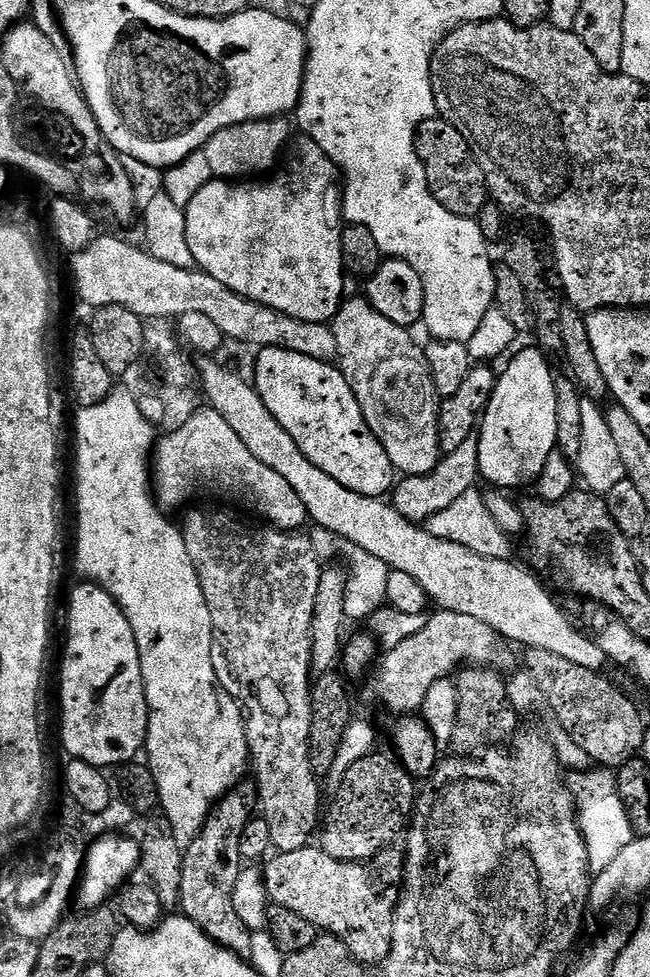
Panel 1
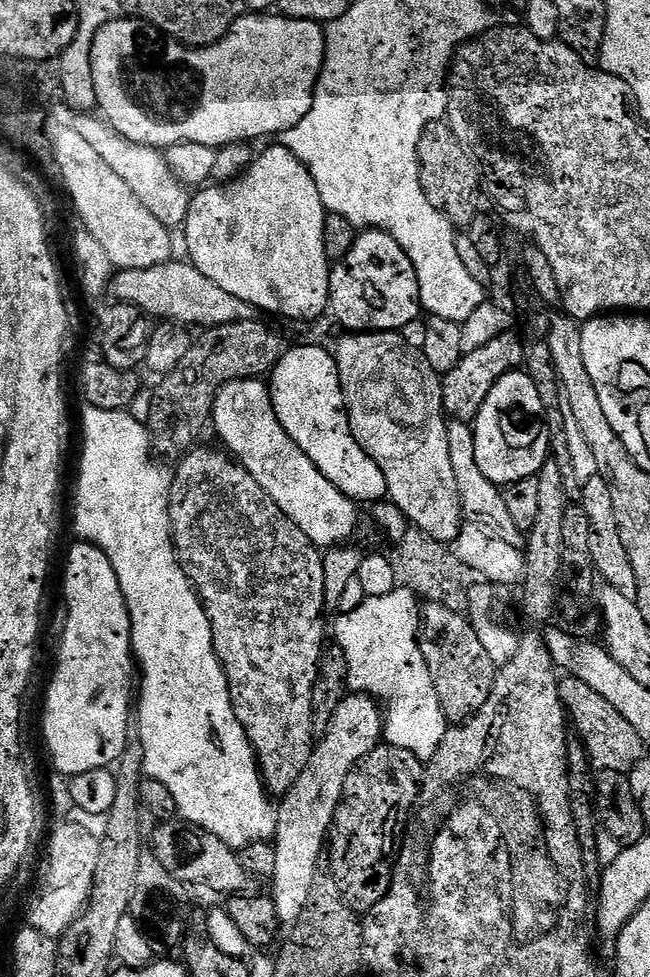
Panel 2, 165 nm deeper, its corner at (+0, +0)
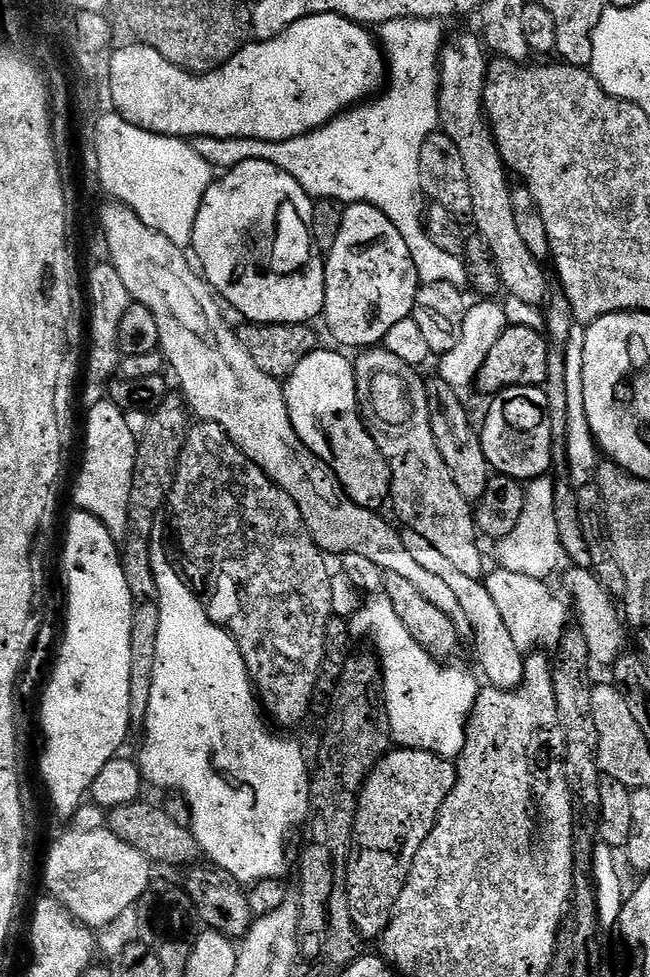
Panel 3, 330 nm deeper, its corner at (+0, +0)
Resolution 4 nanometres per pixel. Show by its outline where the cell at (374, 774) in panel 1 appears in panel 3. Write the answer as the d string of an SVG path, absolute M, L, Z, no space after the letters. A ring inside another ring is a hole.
M397 747L384 753L384 757L372 767L372 772L360 791L356 807L356 821L352 831L352 844L348 847L348 878L346 895L350 918L356 933L365 941L379 941L388 928L394 906L404 889L406 878L412 869L414 858L426 842L430 830L436 825L438 814L456 785L456 765L451 759L428 752L425 749Z

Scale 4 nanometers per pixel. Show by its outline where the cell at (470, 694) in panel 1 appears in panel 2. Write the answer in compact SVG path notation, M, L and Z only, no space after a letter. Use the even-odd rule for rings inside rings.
M429 603L422 612L422 645L449 721L463 722L469 716L481 712L488 705L488 699L498 675L498 667L482 646L481 639L475 634L469 617L463 612L448 609L444 604Z

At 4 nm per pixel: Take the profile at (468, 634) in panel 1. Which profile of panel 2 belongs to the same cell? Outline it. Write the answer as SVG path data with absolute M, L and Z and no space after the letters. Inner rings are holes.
M348 694L337 706L328 733L325 736L323 733L322 739L313 748L302 778L286 794L284 805L279 805L280 821L274 837L278 866L270 879L270 895L276 903L281 925L295 925L313 899L312 887L320 872L320 855L323 852L325 855L346 778L375 748L381 747L384 735L385 717L381 705L370 695Z

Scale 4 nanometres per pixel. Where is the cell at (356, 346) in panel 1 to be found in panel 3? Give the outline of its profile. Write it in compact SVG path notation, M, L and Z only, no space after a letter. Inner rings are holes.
M382 346L363 349L357 356L360 357L355 357L354 360L356 403L360 405L360 416L372 436L373 444L378 446L378 450L388 463L388 469L392 475L390 504L396 507L401 525L422 534L422 538L429 540L430 546L436 547L461 574L466 574L466 578L480 580L485 575L486 569L484 570L484 560L480 557L479 542L481 541L478 539L474 508L451 477L451 472L439 452L438 443L434 441L433 405L424 404L423 398L415 396L411 386L408 385L415 382L417 369L411 364L402 362L402 358L395 357Z

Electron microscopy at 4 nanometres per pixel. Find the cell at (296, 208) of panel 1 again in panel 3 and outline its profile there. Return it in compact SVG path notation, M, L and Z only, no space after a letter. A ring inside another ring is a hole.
M251 160L242 162L238 166L227 169L221 178L213 179L212 184L206 190L202 198L202 206L198 210L198 218L194 222L194 234L192 235L191 251L196 251L195 259L200 259L199 267L202 275L209 284L212 285L213 292L225 305L228 304L236 312L241 312L245 321L253 324L308 324L312 319L319 317L324 310L324 299L326 298L326 278L324 277L324 261L320 247L314 242L312 237L312 206L313 197L308 195L306 190L286 170L274 166L270 162L261 160Z

